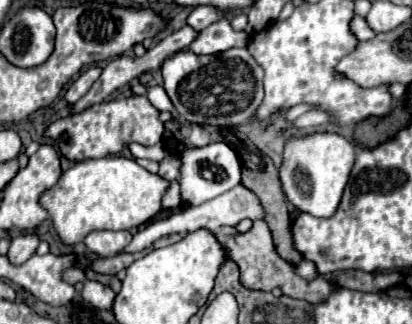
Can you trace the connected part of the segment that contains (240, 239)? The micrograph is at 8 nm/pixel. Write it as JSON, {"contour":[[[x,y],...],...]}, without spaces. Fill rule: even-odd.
{"contour":[[[256,219],[254,227],[248,233],[242,233],[238,237],[228,237],[218,233],[218,239],[222,241],[222,245],[230,251],[230,259],[240,267],[240,281],[244,287],[248,289],[260,289],[260,291],[272,291],[274,287],[280,287],[284,295],[294,297],[294,299],[304,299],[308,303],[320,303],[324,301],[332,287],[330,281],[326,279],[314,279],[314,281],[306,281],[302,277],[298,277],[294,273],[294,267],[290,263],[286,263],[274,249],[272,245],[272,235],[268,229],[268,223],[264,219]]]}

